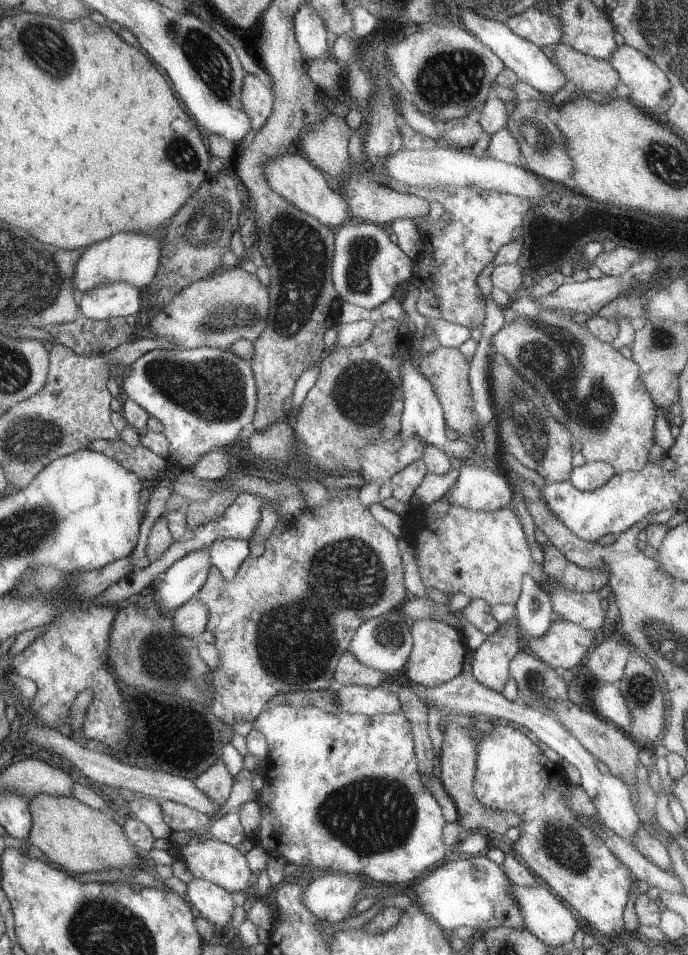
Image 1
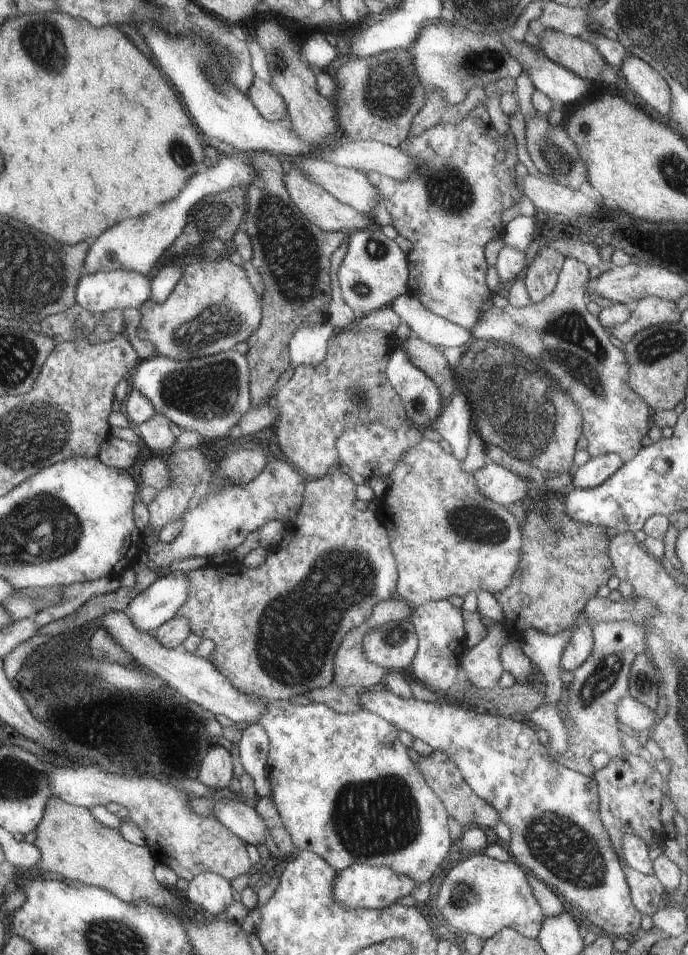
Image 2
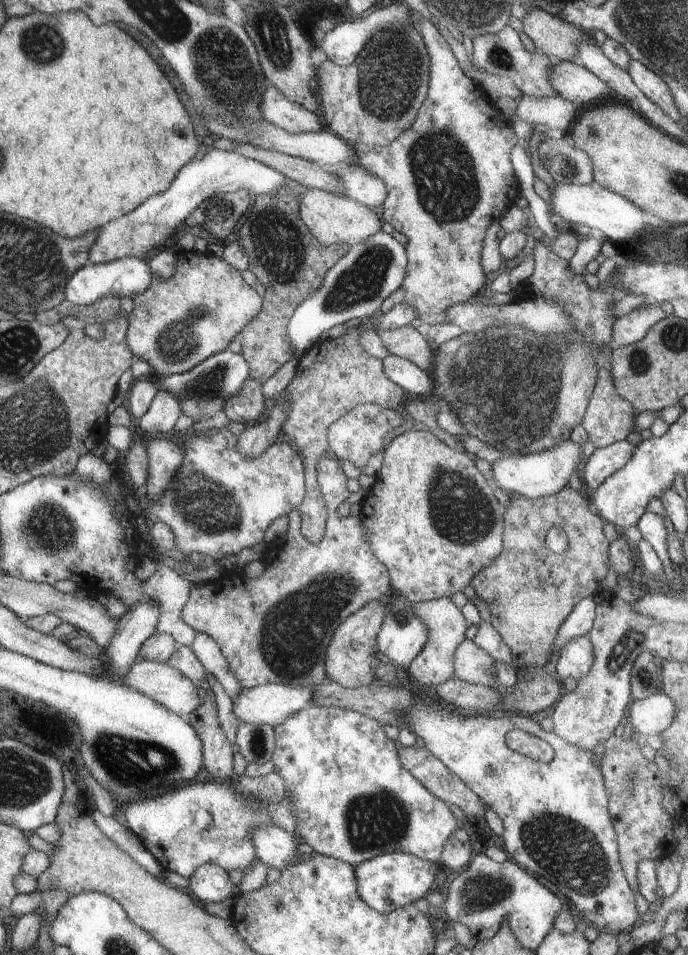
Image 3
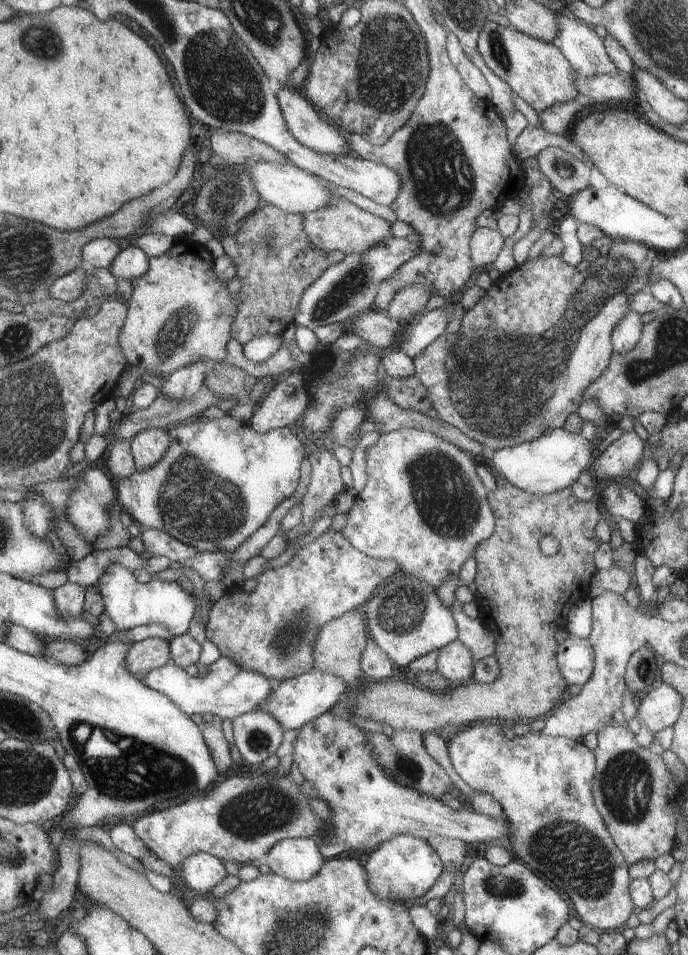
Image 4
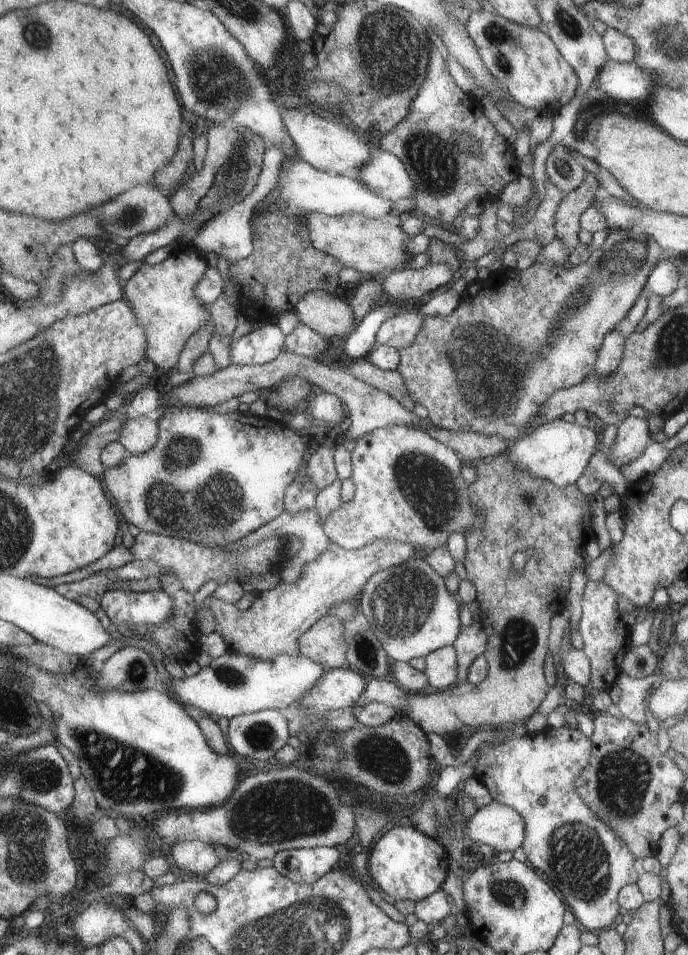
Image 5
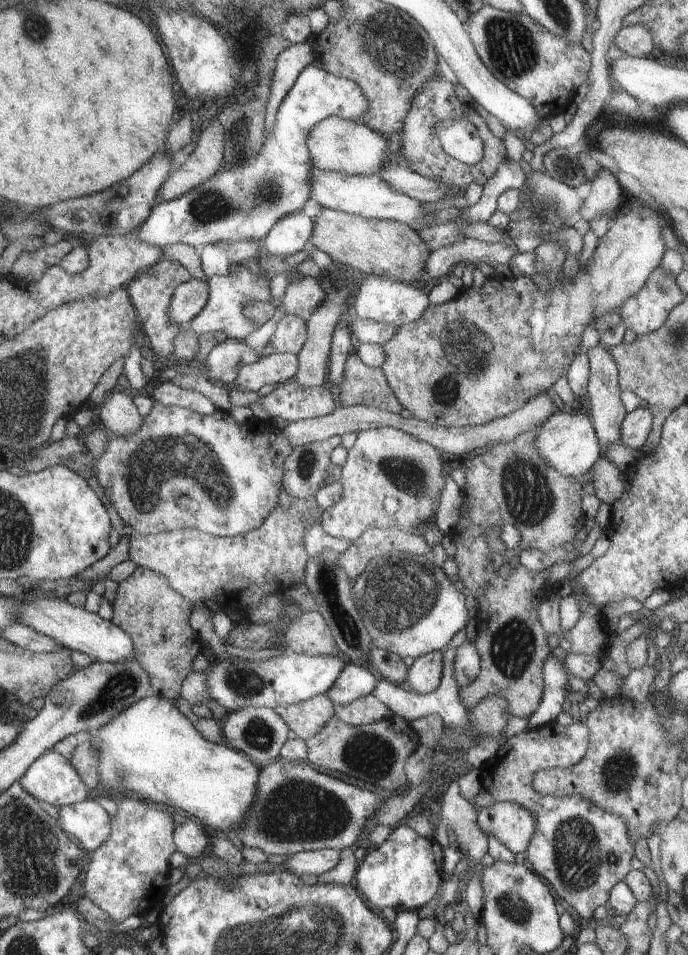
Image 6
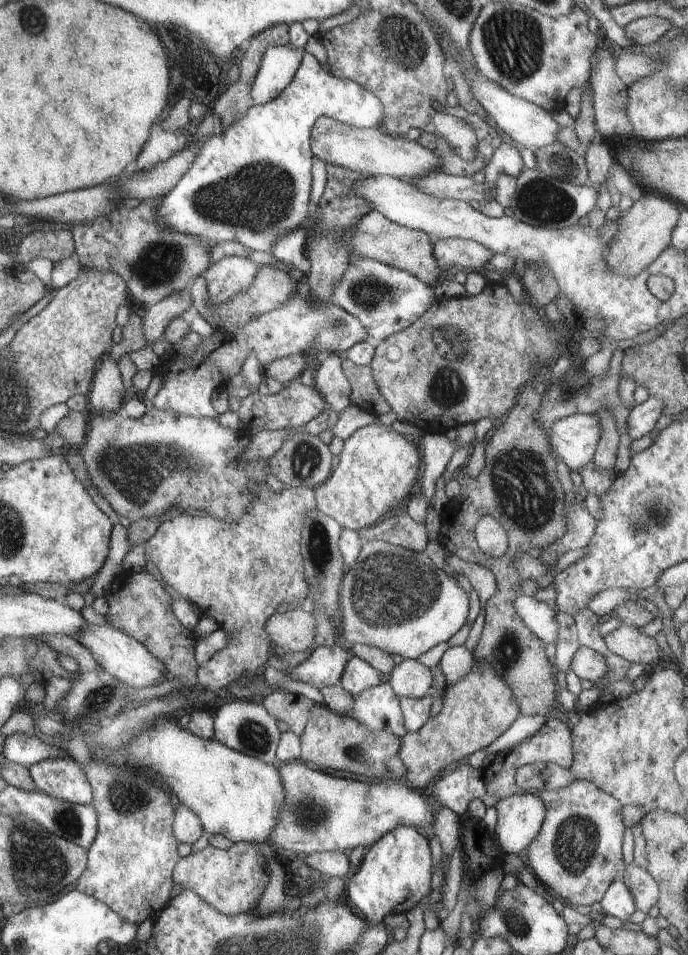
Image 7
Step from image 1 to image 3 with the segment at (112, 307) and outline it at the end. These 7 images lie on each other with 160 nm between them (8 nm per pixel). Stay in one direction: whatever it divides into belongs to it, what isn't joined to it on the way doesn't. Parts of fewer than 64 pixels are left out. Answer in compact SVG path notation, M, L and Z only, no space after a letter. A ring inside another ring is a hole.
M127 257L110 263L88 264L70 276L69 283L66 284L65 300L74 305L88 305L103 300L109 295L131 298L142 295L150 284L153 284L153 272L144 259Z

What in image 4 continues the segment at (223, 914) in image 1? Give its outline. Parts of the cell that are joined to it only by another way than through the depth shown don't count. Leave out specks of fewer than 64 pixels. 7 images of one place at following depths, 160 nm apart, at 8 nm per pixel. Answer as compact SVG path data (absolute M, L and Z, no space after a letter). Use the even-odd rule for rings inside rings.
M194 852L194 855L186 856L180 870L186 885L202 895L212 894L212 888L227 876L222 860L206 852Z

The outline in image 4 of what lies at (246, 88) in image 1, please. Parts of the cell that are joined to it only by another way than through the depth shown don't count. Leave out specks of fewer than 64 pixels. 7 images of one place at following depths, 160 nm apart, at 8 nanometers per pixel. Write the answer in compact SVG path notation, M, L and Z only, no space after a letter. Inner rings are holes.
M283 86L277 96L281 101L282 112L285 113L285 122L289 132L302 145L315 152L332 154L332 156L350 154L346 152L348 146L342 134L320 118L320 114L312 108L312 104L306 102L307 99L302 94L298 94L298 89Z

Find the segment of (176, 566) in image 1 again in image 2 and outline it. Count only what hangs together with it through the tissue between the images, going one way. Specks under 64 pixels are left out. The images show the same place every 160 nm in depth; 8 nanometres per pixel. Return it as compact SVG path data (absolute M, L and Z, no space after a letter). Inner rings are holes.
M168 570L153 584L140 592L129 604L126 613L143 633L152 633L177 615L178 609L189 599L188 573Z

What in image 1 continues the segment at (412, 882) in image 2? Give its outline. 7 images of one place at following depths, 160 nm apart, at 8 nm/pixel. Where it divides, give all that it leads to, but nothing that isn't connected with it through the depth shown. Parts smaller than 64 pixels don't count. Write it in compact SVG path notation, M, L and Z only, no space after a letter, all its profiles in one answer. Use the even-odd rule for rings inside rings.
M320 873L310 882L304 904L322 921L339 923L358 902L356 896L367 885L352 875Z

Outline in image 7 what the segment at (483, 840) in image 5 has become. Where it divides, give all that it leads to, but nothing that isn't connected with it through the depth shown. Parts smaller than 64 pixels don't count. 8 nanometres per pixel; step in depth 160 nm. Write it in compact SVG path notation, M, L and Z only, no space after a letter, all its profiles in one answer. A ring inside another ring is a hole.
M526 792L524 795L510 795L496 802L494 808L497 810L497 825L493 833L498 839L504 855L512 852L523 855L527 850L528 845L540 832L545 819L544 803L541 798L532 795L530 792Z

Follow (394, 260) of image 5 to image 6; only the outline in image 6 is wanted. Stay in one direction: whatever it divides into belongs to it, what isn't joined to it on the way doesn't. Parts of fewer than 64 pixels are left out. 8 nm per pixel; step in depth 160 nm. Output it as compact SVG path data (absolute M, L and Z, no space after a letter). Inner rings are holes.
M323 208L314 220L310 246L325 252L338 271L353 268L358 272L393 277L419 284L426 274L429 244L417 231L394 220L365 218L356 214Z

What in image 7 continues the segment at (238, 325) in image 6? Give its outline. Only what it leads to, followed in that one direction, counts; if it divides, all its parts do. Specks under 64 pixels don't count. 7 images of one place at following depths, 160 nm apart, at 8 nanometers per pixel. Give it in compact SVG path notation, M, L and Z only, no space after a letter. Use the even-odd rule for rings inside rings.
M231 256L210 264L202 276L207 282L211 306L216 309L254 284L260 265L250 258Z

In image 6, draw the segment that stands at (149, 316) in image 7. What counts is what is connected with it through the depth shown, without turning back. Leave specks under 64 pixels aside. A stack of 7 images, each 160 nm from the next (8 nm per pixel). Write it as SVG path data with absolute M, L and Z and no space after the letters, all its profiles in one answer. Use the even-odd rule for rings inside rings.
M191 279L183 283L174 292L173 301L169 307L169 318L174 324L187 326L204 308L208 302L208 284L204 280Z

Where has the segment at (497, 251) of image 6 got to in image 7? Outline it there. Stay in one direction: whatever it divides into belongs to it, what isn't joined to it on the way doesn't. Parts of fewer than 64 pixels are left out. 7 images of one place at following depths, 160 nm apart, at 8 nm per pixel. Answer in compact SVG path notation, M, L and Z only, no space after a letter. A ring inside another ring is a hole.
M447 238L434 243L436 258L445 269L457 267L459 270L483 270L490 264L490 259L495 254L484 245L468 239Z

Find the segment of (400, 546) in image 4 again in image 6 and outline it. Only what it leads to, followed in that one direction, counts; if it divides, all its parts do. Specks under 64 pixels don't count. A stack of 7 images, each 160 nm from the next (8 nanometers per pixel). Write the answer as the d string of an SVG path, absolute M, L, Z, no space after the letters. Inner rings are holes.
M392 427L361 431L342 464L342 498L326 508L320 524L330 537L351 544L361 539L368 526L421 534L421 528L435 519L446 476L444 458L433 445Z

